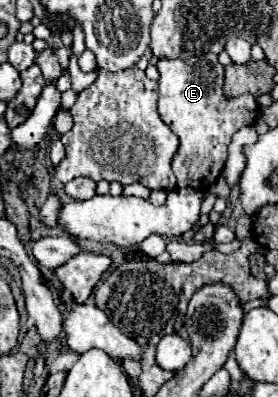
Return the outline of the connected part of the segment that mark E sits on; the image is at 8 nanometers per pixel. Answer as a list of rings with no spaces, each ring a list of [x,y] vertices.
[[[212,53],[190,57],[188,61],[160,59],[156,67],[160,71],[158,113],[180,139],[180,147],[172,161],[178,187],[206,191],[216,183],[224,169],[230,137],[256,121],[258,103],[252,95],[228,97],[224,93],[224,67]]]

